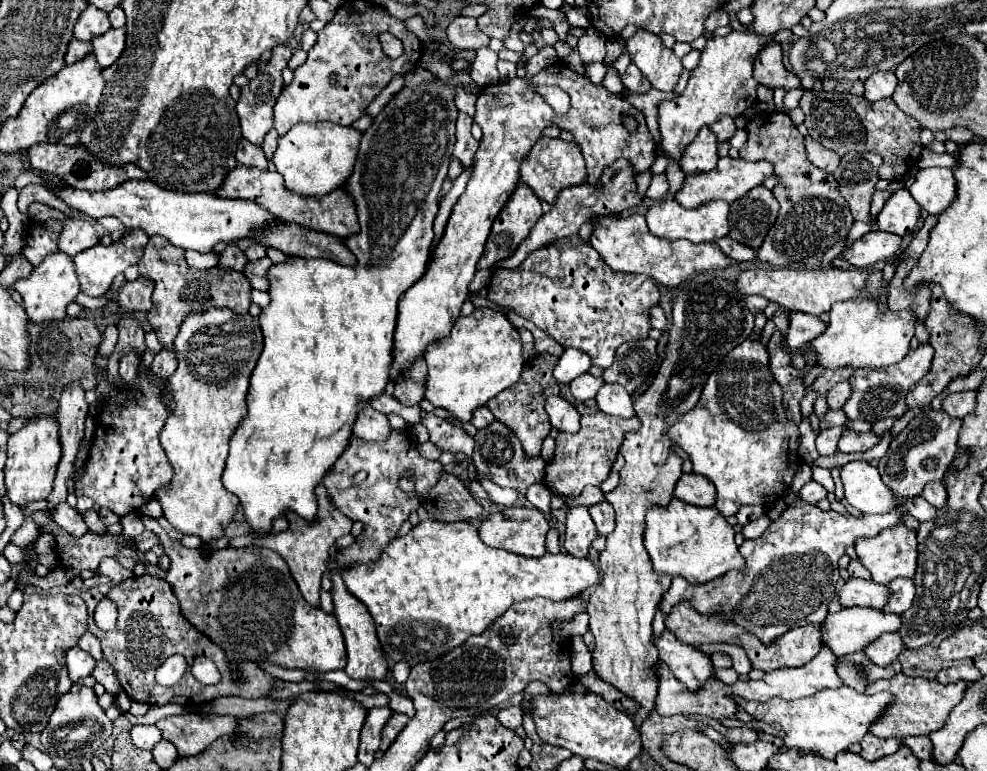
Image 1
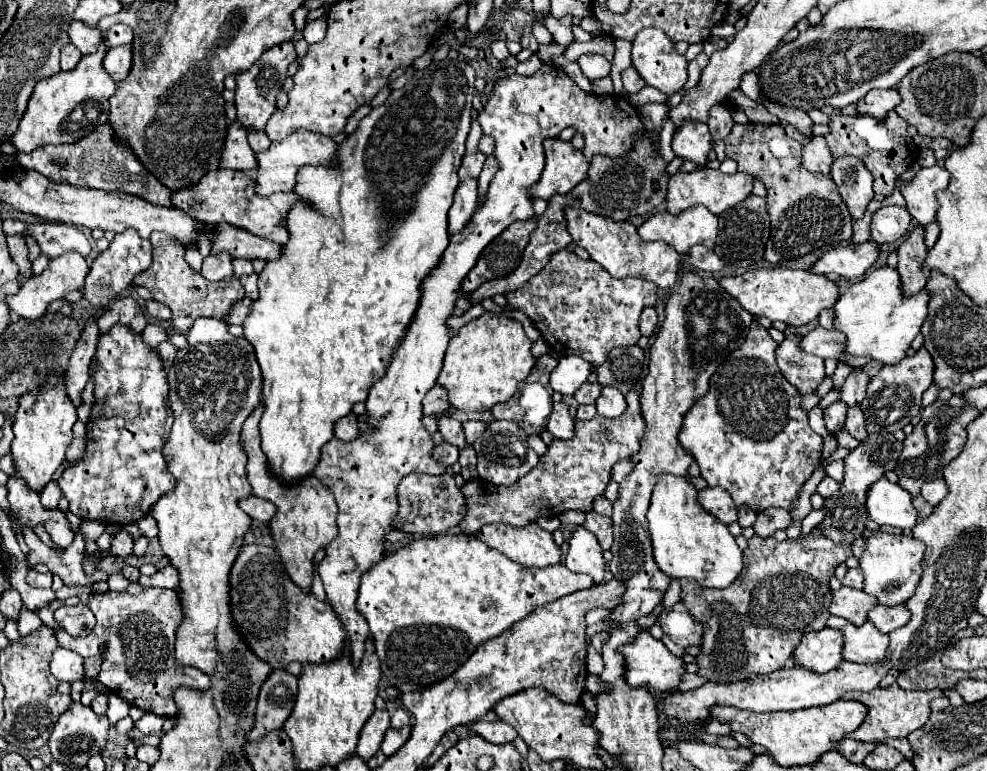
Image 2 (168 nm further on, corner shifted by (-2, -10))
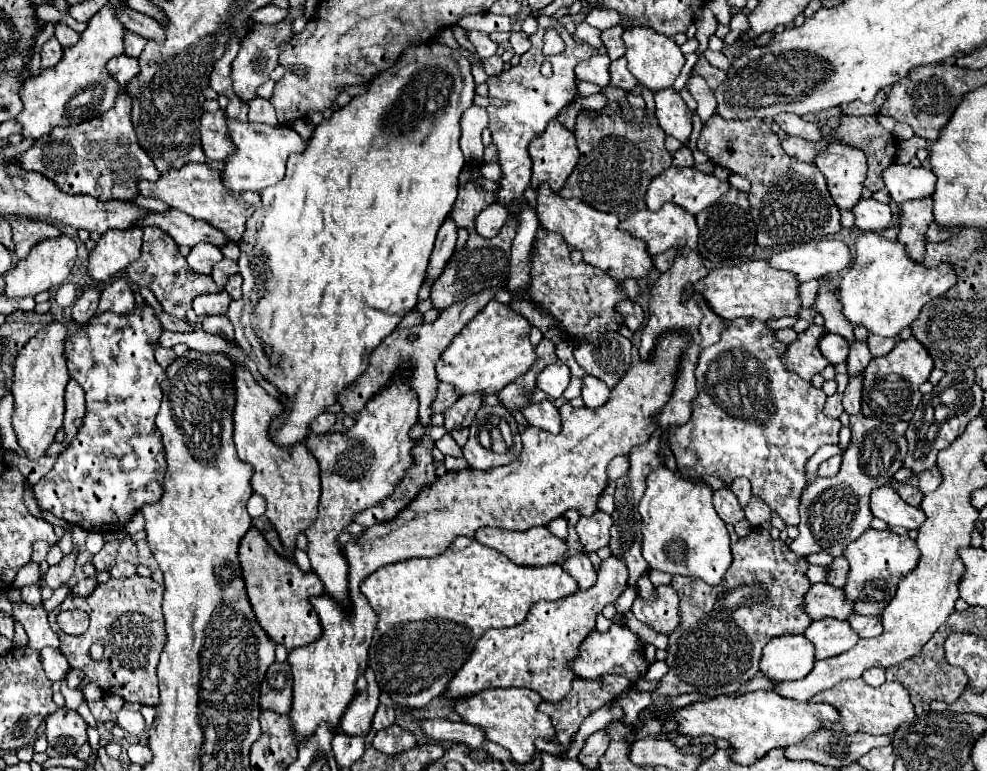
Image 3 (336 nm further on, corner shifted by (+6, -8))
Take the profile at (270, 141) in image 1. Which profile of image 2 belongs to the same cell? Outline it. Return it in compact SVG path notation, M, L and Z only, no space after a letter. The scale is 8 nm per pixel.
M250 131L250 133L248 133L248 143L250 143L250 147L252 147L254 151L264 151L266 147L270 147L272 141L270 141L262 131L258 131L258 133L256 133L256 131Z

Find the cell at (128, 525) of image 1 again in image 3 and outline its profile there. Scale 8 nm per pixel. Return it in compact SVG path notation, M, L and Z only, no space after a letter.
M114 541L112 543L106 543L102 547L102 551L92 557L92 565L96 567L96 571L108 571L108 569L114 567L118 547L120 547L120 543L114 543Z

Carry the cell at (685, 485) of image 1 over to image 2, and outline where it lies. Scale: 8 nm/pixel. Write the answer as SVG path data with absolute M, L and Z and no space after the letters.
M706 487L698 491L698 503L702 503L702 507L706 511L710 511L710 515L714 515L718 521L722 523L732 523L738 519L738 509L734 505L734 501L730 499L730 495L722 489L722 487Z

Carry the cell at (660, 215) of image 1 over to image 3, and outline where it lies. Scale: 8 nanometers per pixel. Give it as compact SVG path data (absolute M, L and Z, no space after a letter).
M666 203L662 205L660 211L636 211L632 213L626 221L622 221L618 225L622 231L628 231L632 237L640 239L646 243L646 251L650 255L658 255L664 253L672 247L696 247L698 245L698 227L696 227L696 219L694 215L686 213L682 207L674 205L674 203Z

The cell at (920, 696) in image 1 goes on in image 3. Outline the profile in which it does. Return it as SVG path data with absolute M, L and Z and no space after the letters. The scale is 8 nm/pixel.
M846 679L828 691L822 691L812 697L812 701L830 703L838 709L840 717L836 723L826 723L828 729L844 731L844 733L868 733L868 735L890 735L902 723L908 723L916 717L914 705L910 703L908 691L900 683L882 683L880 687L870 687L862 679Z

